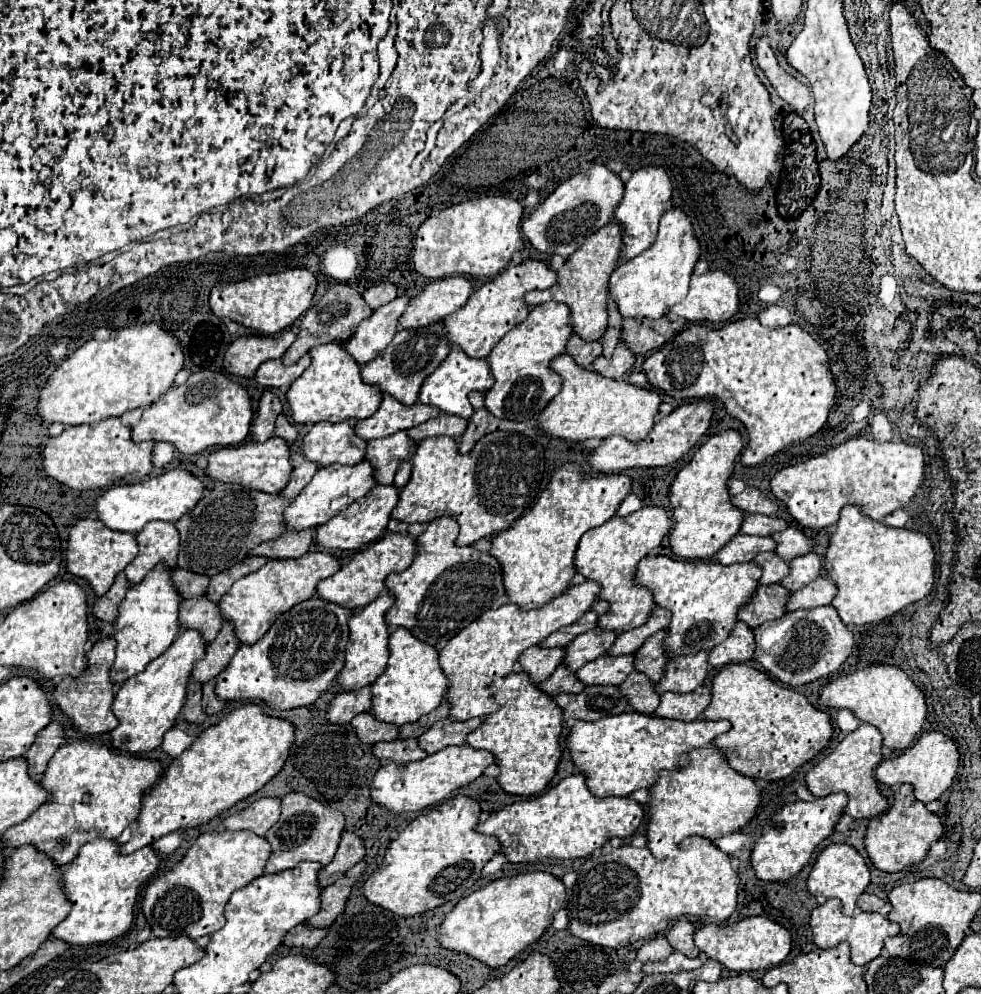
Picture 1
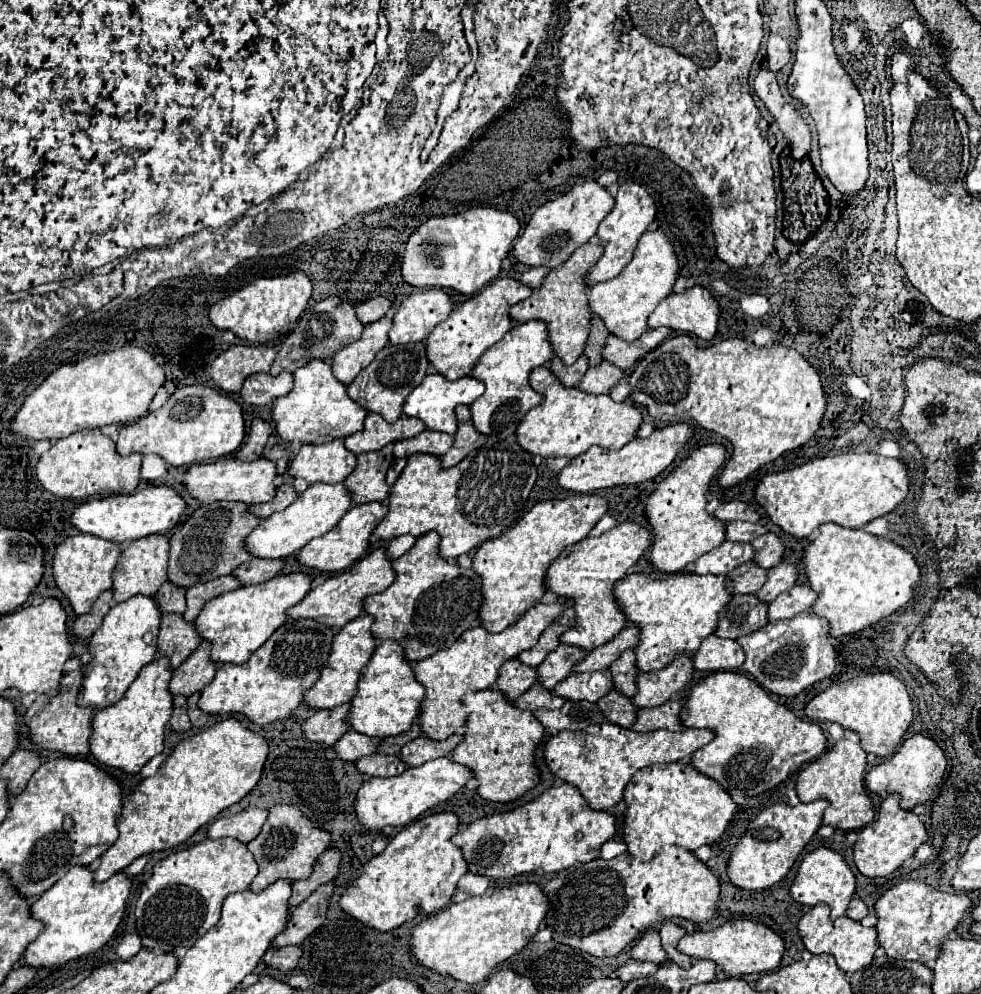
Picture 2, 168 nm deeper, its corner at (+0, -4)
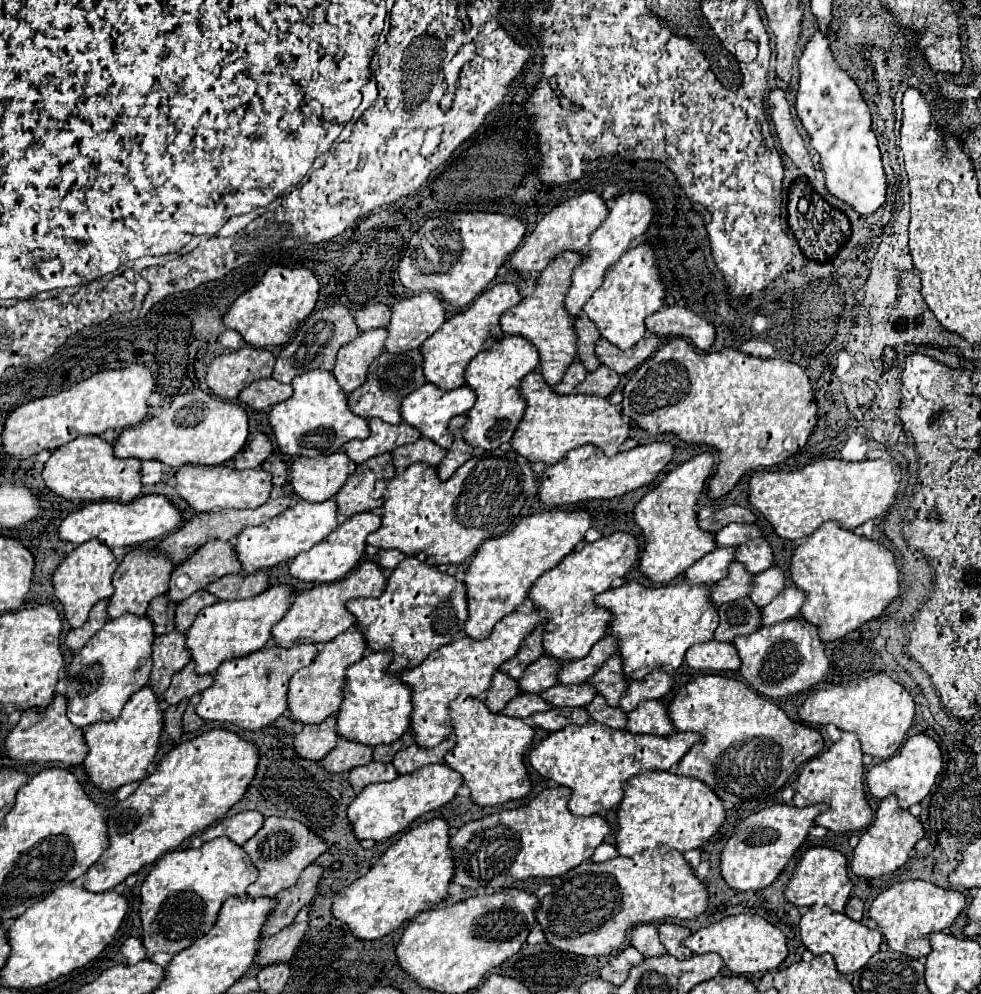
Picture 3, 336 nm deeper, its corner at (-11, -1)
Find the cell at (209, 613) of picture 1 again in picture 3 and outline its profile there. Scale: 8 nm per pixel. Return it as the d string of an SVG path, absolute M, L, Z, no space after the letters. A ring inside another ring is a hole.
M169 632L165 636L157 636L153 642L153 670L149 686L153 688L157 700L163 700L165 690L171 684L171 676L177 674L191 658L185 650L185 634Z

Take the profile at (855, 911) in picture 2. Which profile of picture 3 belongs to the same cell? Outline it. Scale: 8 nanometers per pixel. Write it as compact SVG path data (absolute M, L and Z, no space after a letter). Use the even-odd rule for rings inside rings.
M851 898L847 904L845 904L845 914L849 914L849 918L851 920L855 920L855 922L859 922L861 920L861 916L863 916L863 902L859 900L859 898Z

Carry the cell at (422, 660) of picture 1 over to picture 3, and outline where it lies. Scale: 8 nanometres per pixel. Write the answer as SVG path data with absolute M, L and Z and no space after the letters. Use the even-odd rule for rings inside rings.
M369 652L345 672L347 684L343 688L341 708L337 710L337 736L365 746L379 746L391 744L409 730L411 690L399 680L399 676L385 674L391 660L393 652Z

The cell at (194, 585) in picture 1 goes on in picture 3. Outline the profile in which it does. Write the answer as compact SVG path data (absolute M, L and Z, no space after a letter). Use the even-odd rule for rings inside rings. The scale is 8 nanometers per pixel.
M167 596L153 598L147 610L147 618L153 622L155 636L173 632L173 616L175 616L175 604L171 604Z

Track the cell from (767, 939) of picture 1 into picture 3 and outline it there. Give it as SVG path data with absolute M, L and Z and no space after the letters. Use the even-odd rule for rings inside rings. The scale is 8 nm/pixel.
M757 914L727 916L721 922L715 922L697 930L687 940L683 940L683 944L695 954L705 954L705 952L719 954L725 966L733 974L741 974L741 976L775 970L787 958L787 944L785 944L783 932Z

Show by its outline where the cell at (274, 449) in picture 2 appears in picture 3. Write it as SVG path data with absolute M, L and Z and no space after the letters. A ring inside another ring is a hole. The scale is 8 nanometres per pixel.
M273 454L261 468L273 476L273 486L283 486L287 482L287 464L279 454Z

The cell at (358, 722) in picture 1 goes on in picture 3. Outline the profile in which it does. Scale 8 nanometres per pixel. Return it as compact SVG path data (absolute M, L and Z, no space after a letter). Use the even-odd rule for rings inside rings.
M341 740L323 760L321 766L327 772L349 772L357 766L365 766L371 762L373 748L365 744L351 744L349 740Z

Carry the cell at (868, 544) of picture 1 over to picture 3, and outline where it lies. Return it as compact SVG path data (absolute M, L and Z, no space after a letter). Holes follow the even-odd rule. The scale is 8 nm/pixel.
M837 522L821 524L803 544L799 544L789 562L791 582L805 592L805 604L801 606L801 618L819 628L821 640L831 642L853 632L861 624L881 616L885 606L899 596L899 568L893 554L881 544L855 536L851 530L843 530Z

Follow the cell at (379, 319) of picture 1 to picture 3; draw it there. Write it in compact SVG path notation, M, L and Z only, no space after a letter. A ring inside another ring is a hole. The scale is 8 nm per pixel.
M385 328L361 332L353 342L345 344L337 354L337 364L333 368L333 376L337 378L341 390L351 394L357 390L367 376L369 364L383 354L383 344L387 338Z

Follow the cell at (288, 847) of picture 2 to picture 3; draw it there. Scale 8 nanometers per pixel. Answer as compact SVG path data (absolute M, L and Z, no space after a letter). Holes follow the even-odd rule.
M265 818L265 824L257 830L257 834L243 844L243 850L247 852L253 866L259 870L259 878L253 886L247 888L249 898L273 898L277 892L293 886L299 878L299 874L317 860L327 850L327 844L309 832L303 824L289 818Z

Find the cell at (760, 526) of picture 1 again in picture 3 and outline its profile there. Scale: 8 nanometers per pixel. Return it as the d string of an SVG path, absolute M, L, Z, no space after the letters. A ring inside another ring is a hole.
M727 524L715 534L715 546L717 548L731 548L745 544L745 540L759 538L761 530L755 524Z

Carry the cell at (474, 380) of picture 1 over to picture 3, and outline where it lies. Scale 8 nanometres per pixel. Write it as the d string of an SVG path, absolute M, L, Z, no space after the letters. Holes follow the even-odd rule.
M425 384L425 386L417 388L415 392L411 392L409 396L403 398L403 402L401 402L401 418L403 418L405 424L417 428L419 434L421 434L421 438L431 440L437 446L441 446L441 448L447 450L453 444L453 434L447 428L449 420L453 416L465 414L473 404L475 404L475 394L467 386L461 386L457 390L447 392L447 390L441 390L441 388L433 386L433 384Z

